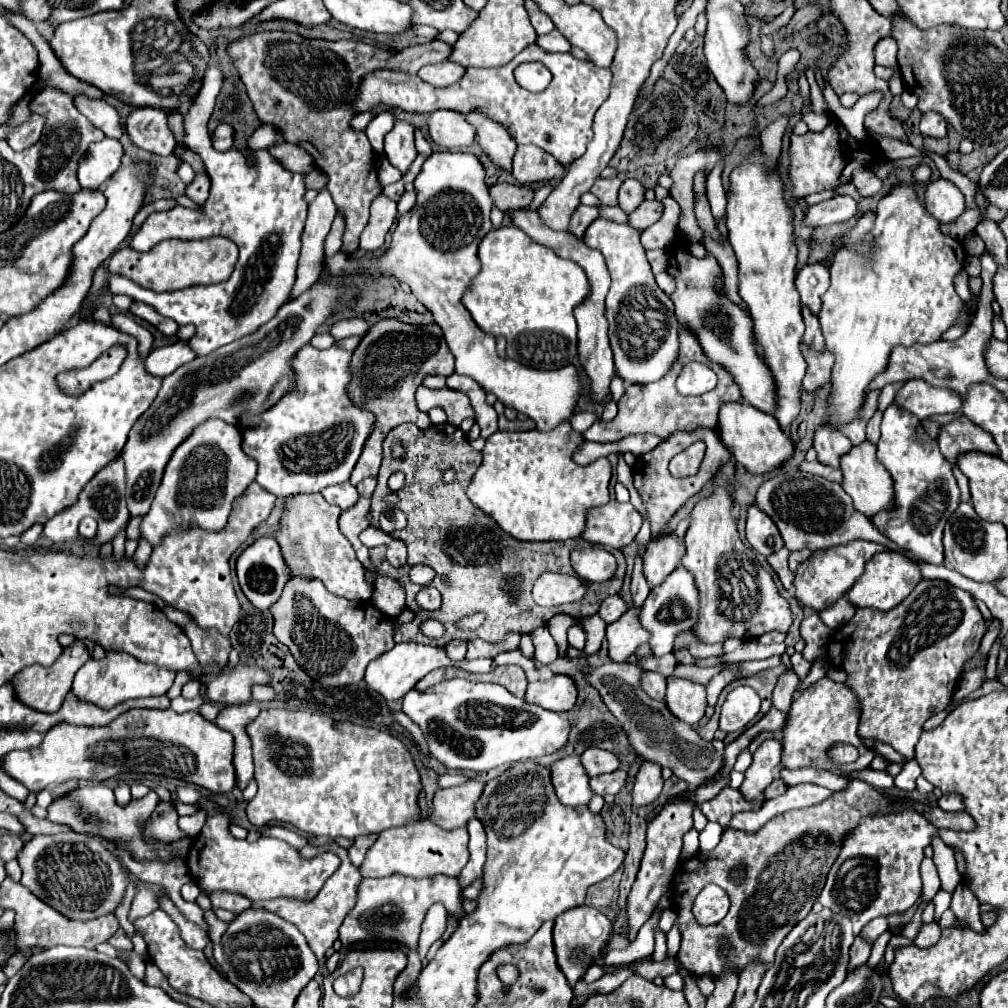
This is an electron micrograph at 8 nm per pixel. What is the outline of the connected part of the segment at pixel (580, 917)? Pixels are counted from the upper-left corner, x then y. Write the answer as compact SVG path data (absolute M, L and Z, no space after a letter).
M583 905L583 909L569 909L567 913L561 913L555 919L553 939L555 939L557 963L559 963L561 971L565 973L571 987L581 979L581 975L587 971L587 967L597 961L605 943L609 943L611 933L613 933L611 921L603 913L599 913L597 909L587 907L587 905Z

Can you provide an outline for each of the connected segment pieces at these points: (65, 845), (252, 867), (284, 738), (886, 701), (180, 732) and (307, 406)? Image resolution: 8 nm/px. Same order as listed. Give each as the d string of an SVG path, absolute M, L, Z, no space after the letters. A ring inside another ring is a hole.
M79 833L35 835L19 851L17 861L23 871L21 883L43 903L47 903L57 913L73 921L89 921L89 919L97 919L97 917L113 913L121 905L123 893L127 889L127 867L109 849L105 849L97 839L91 839L87 835L79 835Z
M225 813L207 817L201 833L193 839L193 853L187 855L189 871L195 877L201 877L199 883L207 891L235 891L253 901L265 901L275 897L311 899L340 865L340 859L335 853L325 851L313 859L303 859L299 855L299 849L291 847L281 839L261 837L255 843L249 843L245 839L235 839L227 827L229 817ZM189 859L193 861L193 865L197 861L195 869L191 869Z
M263 709L255 721L247 725L247 735L253 743L255 783L259 787L253 801L247 805L247 817L255 827L277 819L295 825L301 833L325 837L356 837L401 827L417 819L417 793L421 777L405 745L379 729L367 729L351 721L335 721L323 713Z
M923 579L911 591L911 597L907 597L895 609L857 609L855 617L837 629L835 635L827 647L829 659L849 673L847 683L851 689L855 689L863 707L857 735L861 739L879 739L881 743L889 743L895 751L907 759L913 759L913 749L919 741L923 723L949 705L963 665L971 661L979 649L985 635L985 621L973 623L973 599L967 591L947 585L947 581Z
M131 709L105 727L55 725L55 729L49 729L45 733L41 747L29 751L11 751L9 757L3 759L3 769L7 769L7 773L11 773L11 777L15 777L19 783L27 785L29 791L41 791L45 787L59 785L69 779L105 781L125 771L177 777L213 793L229 793L235 787L233 735L229 731L219 729L215 723L207 721L197 711L175 713L173 709Z
M307 343L289 363L295 373L295 387L267 411L247 413L239 421L243 451L259 465L255 481L283 499L299 493L317 493L329 485L349 481L363 445L375 427L375 415L347 397L351 351L343 347L317 349Z

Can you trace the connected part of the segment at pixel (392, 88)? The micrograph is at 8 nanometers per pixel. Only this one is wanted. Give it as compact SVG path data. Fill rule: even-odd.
M531 45L525 49L525 53L519 53L511 63L503 67L495 69L469 67L467 77L463 77L463 81L457 81L451 87L433 87L421 81L419 75L403 71L391 71L391 69L371 71L359 83L351 109L353 113L363 113L379 105L387 105L417 113L451 109L463 115L467 115L471 109L483 109L483 113L503 123L519 145L533 143L551 153L561 165L569 167L575 159L579 159L585 153L587 143L593 137L591 129L593 115L597 107L601 107L609 97L609 85L611 85L611 69L601 69L591 61L575 59L571 53L545 53L543 49L539 49L539 45ZM525 61L539 61L553 73L553 81L545 91L531 93L517 85L513 71Z

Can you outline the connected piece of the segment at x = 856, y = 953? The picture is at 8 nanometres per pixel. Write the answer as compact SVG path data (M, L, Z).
M855 935L855 941L851 945L851 969L855 969L855 965L863 965L867 963L869 955L871 955L871 943L867 939L863 939L861 935Z

